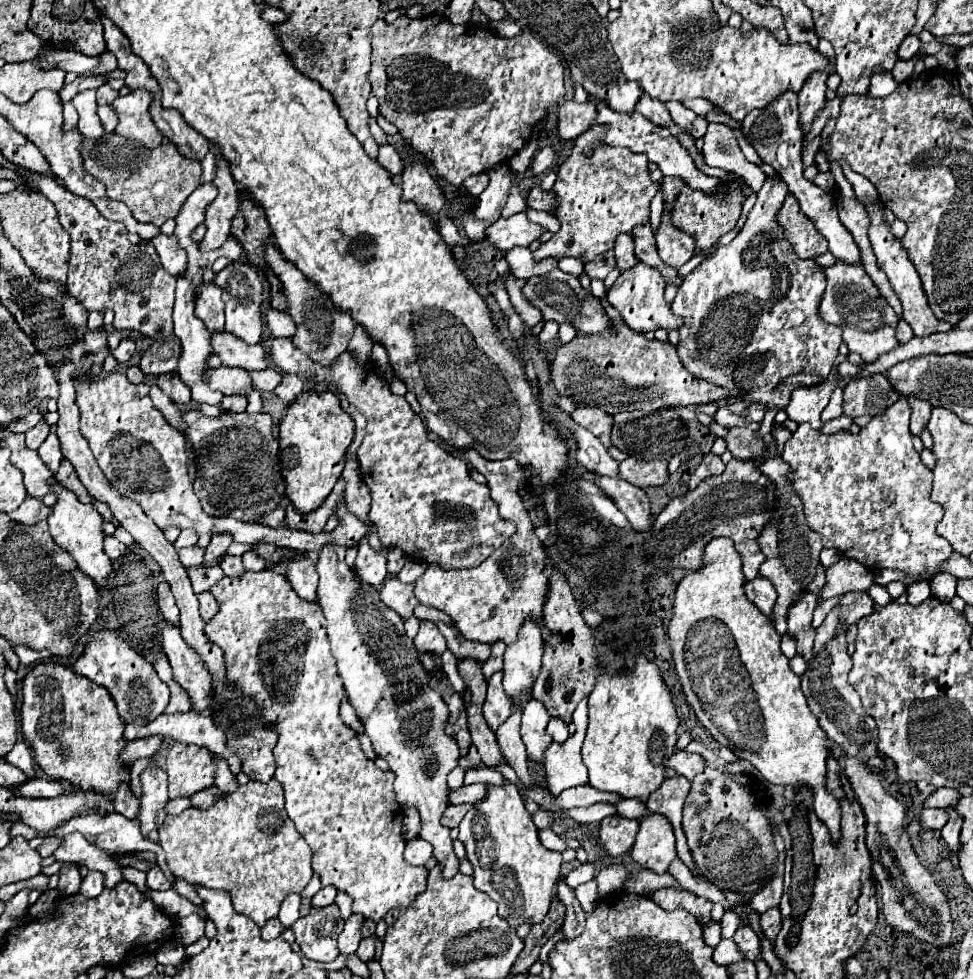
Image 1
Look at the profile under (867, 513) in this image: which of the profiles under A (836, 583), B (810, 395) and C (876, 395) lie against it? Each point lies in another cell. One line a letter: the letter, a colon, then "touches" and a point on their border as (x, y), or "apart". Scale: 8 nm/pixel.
A: touches (858, 561)
B: touches (810, 426)
C: touches (886, 408)

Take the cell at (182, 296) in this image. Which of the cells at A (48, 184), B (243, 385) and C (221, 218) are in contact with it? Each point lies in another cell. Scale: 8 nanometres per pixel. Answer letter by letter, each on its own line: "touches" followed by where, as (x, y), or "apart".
A: touches (173, 306)
B: touches (210, 386)
C: touches (211, 250)

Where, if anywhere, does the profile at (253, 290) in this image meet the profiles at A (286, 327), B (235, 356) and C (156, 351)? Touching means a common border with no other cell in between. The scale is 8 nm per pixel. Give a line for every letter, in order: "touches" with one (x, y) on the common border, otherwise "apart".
A: touches (264, 319)
B: touches (241, 339)
C: apart

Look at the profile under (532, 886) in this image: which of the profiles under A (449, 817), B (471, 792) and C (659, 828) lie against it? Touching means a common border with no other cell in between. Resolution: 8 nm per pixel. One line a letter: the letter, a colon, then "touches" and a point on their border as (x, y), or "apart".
A: touches (464, 816)
B: touches (483, 797)
C: apart

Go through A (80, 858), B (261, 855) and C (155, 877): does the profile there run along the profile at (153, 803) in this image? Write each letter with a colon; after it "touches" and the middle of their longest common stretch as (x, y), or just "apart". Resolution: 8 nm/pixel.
A: apart
B: touches (159, 827)
C: apart

